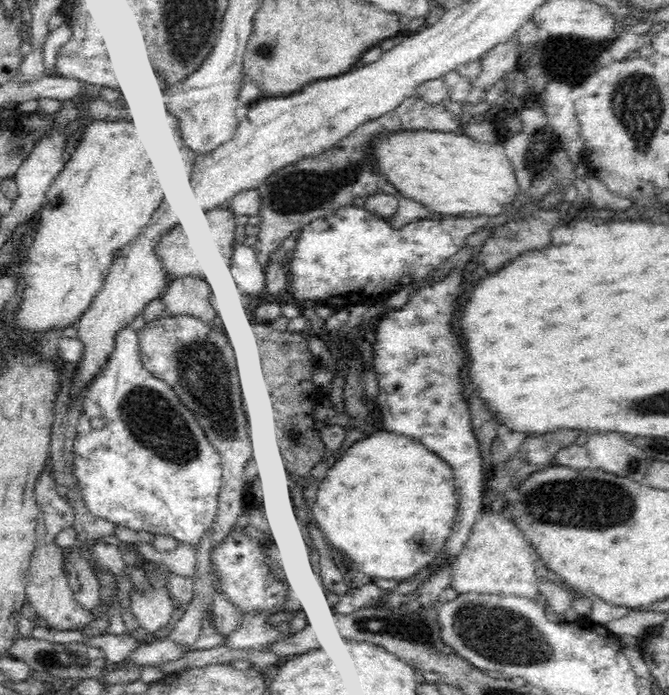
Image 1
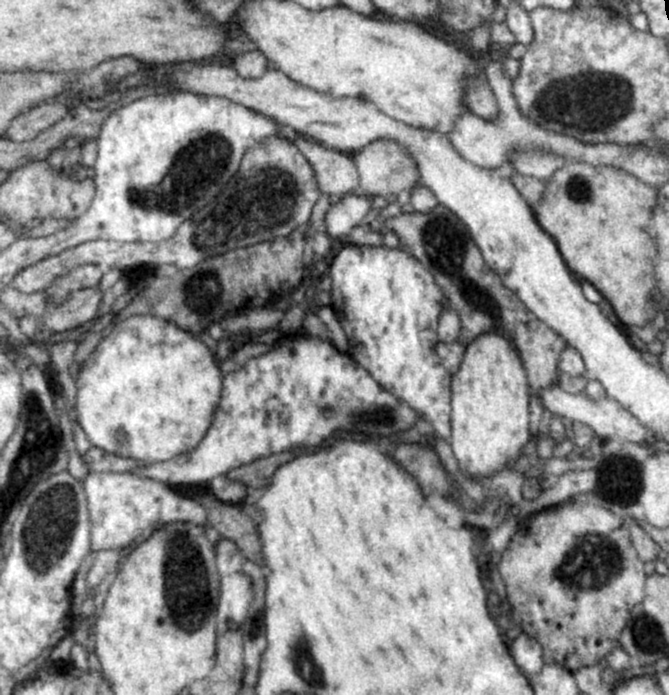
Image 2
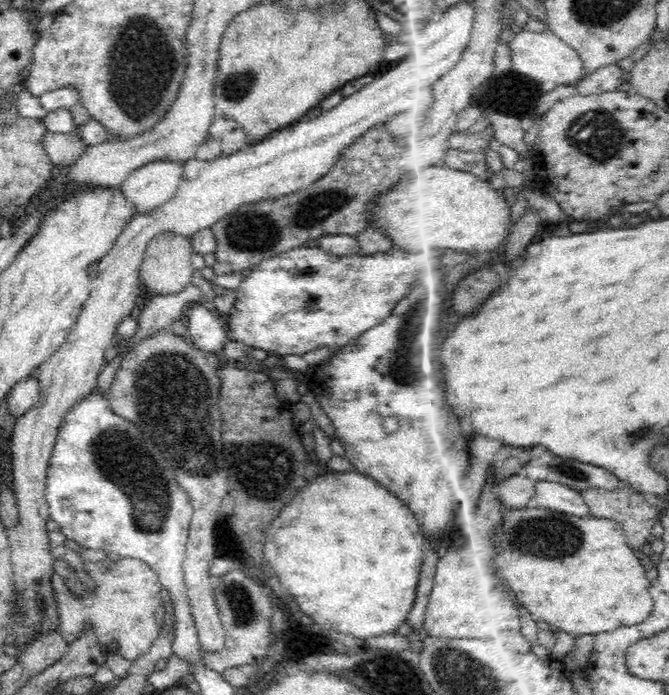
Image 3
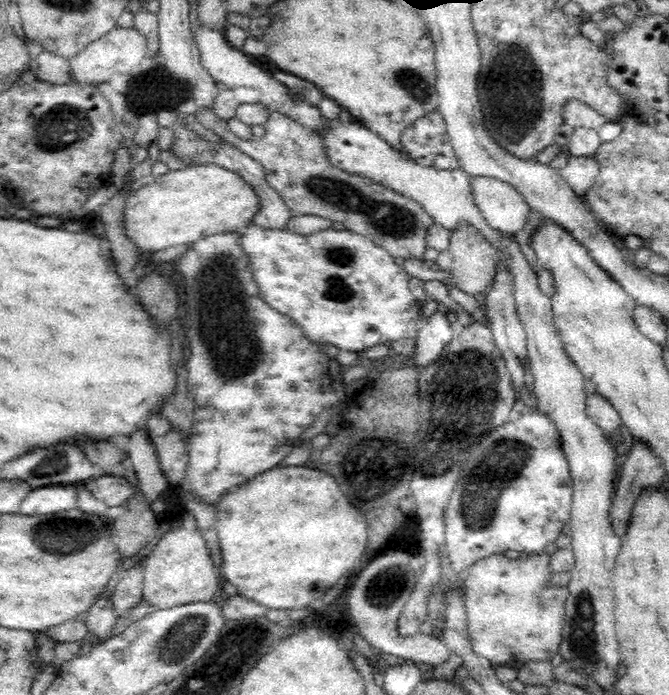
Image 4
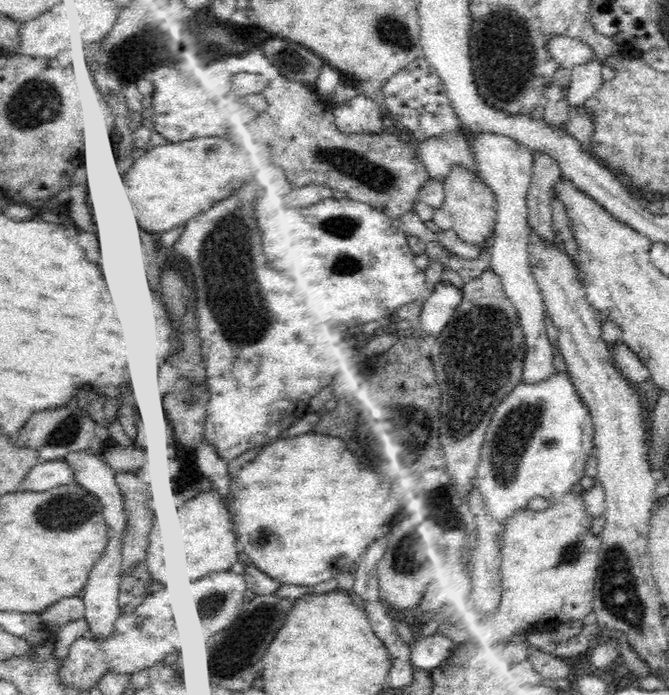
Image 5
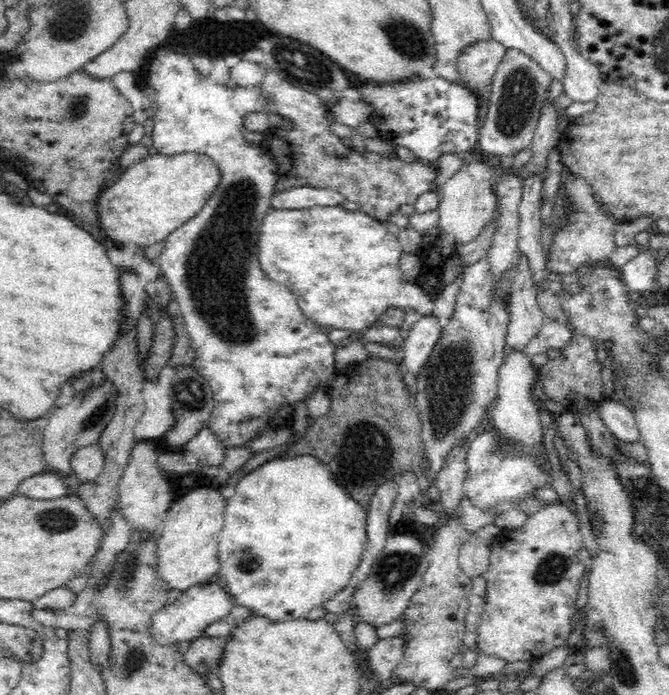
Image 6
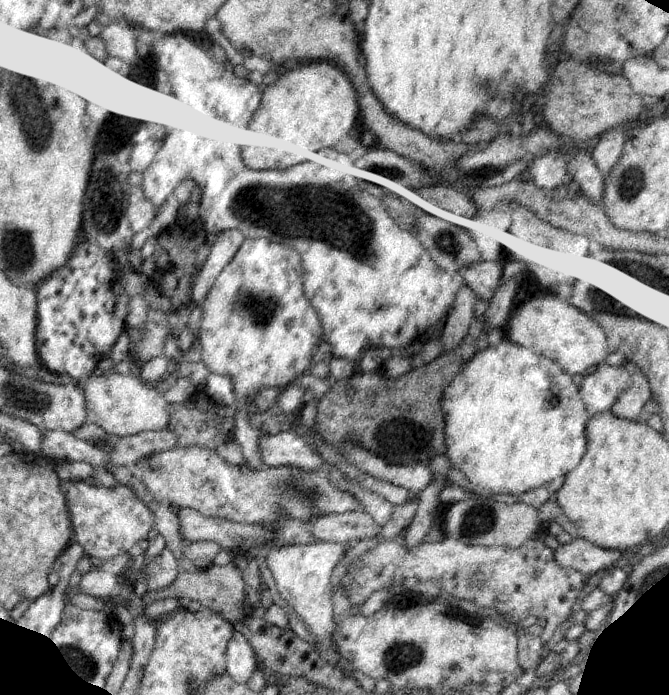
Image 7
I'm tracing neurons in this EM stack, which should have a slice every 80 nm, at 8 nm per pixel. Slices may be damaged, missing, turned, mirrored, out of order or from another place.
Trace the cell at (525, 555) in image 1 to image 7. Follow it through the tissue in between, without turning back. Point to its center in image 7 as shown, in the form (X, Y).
(547, 325)

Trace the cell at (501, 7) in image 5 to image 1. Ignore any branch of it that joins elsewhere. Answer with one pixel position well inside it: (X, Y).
(164, 5)

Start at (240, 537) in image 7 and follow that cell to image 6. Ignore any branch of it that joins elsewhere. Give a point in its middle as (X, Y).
(525, 316)

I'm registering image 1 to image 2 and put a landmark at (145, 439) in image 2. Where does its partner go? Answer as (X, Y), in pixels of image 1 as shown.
(430, 520)

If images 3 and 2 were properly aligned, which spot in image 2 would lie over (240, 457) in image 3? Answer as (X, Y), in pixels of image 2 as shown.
(211, 272)

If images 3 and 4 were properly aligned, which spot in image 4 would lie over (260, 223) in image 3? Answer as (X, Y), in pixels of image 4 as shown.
(386, 213)

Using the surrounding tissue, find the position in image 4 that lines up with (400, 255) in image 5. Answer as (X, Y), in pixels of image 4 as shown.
(399, 289)

